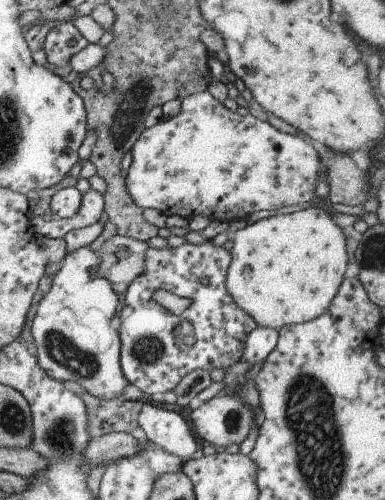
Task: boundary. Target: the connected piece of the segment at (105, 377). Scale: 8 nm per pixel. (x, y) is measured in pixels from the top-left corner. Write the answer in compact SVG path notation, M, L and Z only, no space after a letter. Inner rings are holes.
M90 246L80 247L71 253L68 252L68 255L62 260L61 265L55 268L55 277L53 278L50 290L48 290L48 294L40 300L38 308L30 317L29 334L31 335L34 344L36 344L37 362L40 365L40 368L48 373L48 376L51 376L54 380L60 382L68 382L68 380L70 380L70 382L76 382L84 388L86 394L94 396L94 398L98 398L98 400L112 400L120 398L124 388L129 384L122 372L119 361L119 330L116 330L116 328L112 326L112 318L114 318L114 314L116 314L117 305L120 300L123 299L123 294L120 287L115 286L113 283L97 274L99 268L98 264L98 257L94 254L94 251L90 249Z

